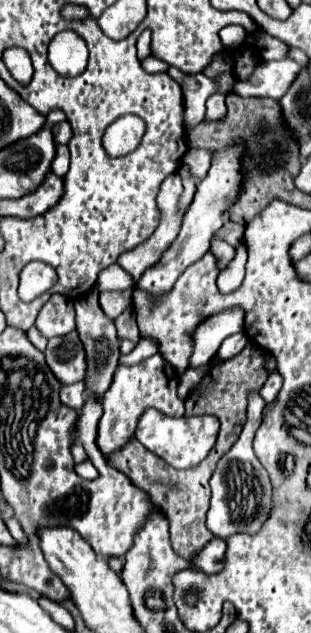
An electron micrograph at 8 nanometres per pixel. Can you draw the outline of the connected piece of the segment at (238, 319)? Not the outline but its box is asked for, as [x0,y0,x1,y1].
[190,308,244,366]

